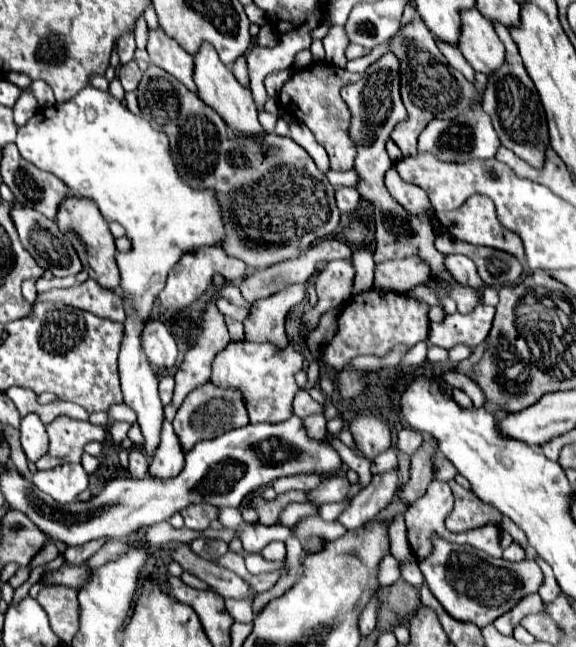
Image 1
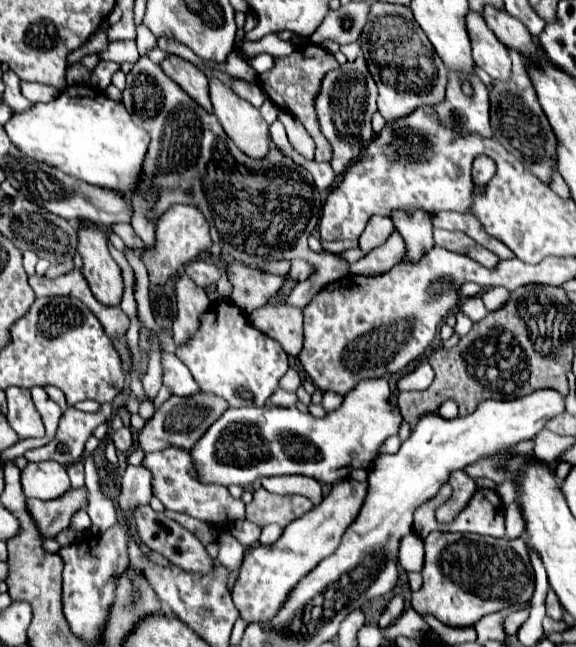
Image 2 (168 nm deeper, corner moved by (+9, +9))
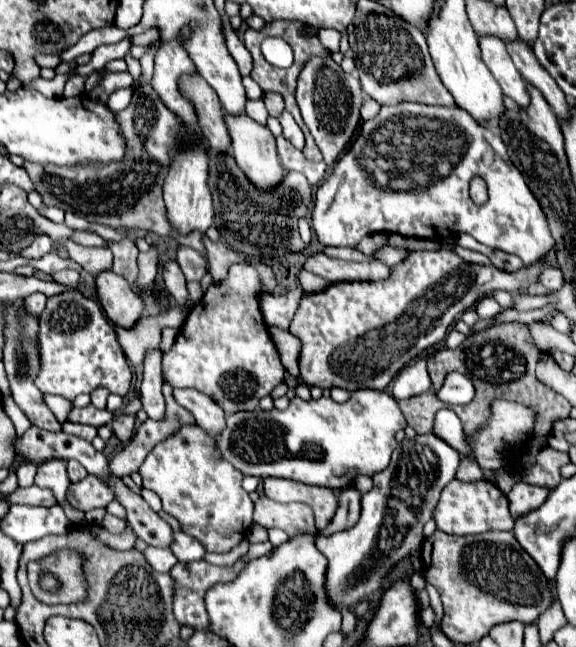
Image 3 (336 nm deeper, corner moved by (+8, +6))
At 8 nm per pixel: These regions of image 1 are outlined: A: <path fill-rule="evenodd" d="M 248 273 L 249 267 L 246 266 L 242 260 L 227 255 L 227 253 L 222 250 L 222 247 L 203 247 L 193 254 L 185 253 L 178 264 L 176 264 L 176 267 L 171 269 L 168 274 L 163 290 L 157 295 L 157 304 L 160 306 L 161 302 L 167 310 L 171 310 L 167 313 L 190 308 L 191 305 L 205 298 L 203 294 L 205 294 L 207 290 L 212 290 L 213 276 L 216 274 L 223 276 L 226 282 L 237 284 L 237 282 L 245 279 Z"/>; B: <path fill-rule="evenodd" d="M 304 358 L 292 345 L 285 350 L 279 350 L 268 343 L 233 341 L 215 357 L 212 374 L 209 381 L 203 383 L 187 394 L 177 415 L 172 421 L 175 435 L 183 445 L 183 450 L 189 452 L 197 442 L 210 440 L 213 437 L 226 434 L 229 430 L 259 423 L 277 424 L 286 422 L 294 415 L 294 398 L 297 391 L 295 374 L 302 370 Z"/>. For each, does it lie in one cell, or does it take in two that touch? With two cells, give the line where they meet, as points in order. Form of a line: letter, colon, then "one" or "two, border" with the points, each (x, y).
A: one
B: two, border (209, 380), (221, 386), (237, 388), (241, 392), (250, 422)

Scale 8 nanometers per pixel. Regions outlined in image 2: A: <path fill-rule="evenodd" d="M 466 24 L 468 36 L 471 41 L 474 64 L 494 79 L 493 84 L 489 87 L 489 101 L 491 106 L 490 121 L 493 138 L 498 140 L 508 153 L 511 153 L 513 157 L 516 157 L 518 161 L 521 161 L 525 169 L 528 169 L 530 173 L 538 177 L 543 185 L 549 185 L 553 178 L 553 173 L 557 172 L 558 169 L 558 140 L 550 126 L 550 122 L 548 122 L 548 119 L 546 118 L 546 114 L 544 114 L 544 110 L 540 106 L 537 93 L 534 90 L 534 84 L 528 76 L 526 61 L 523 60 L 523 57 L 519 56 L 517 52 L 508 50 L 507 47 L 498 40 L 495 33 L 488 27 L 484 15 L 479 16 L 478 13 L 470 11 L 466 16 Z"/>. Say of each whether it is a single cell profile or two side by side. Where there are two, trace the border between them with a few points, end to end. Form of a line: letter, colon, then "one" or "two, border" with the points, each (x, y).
A: two, border (509, 50), (512, 75), (508, 80), (494, 80)

